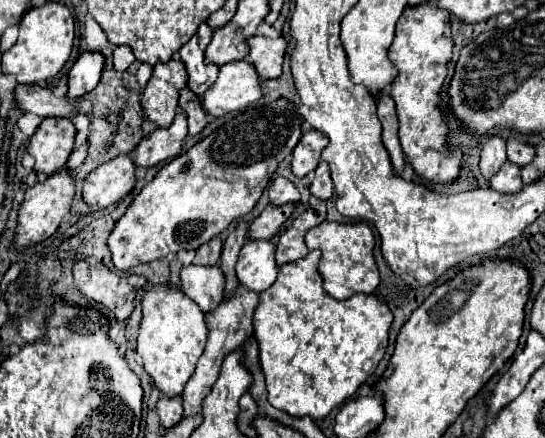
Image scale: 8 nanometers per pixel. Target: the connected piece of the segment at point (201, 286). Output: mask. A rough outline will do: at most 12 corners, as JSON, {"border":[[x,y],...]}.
{"border":[[188,265],[180,291],[202,313],[222,299],[224,275],[218,265]]}

